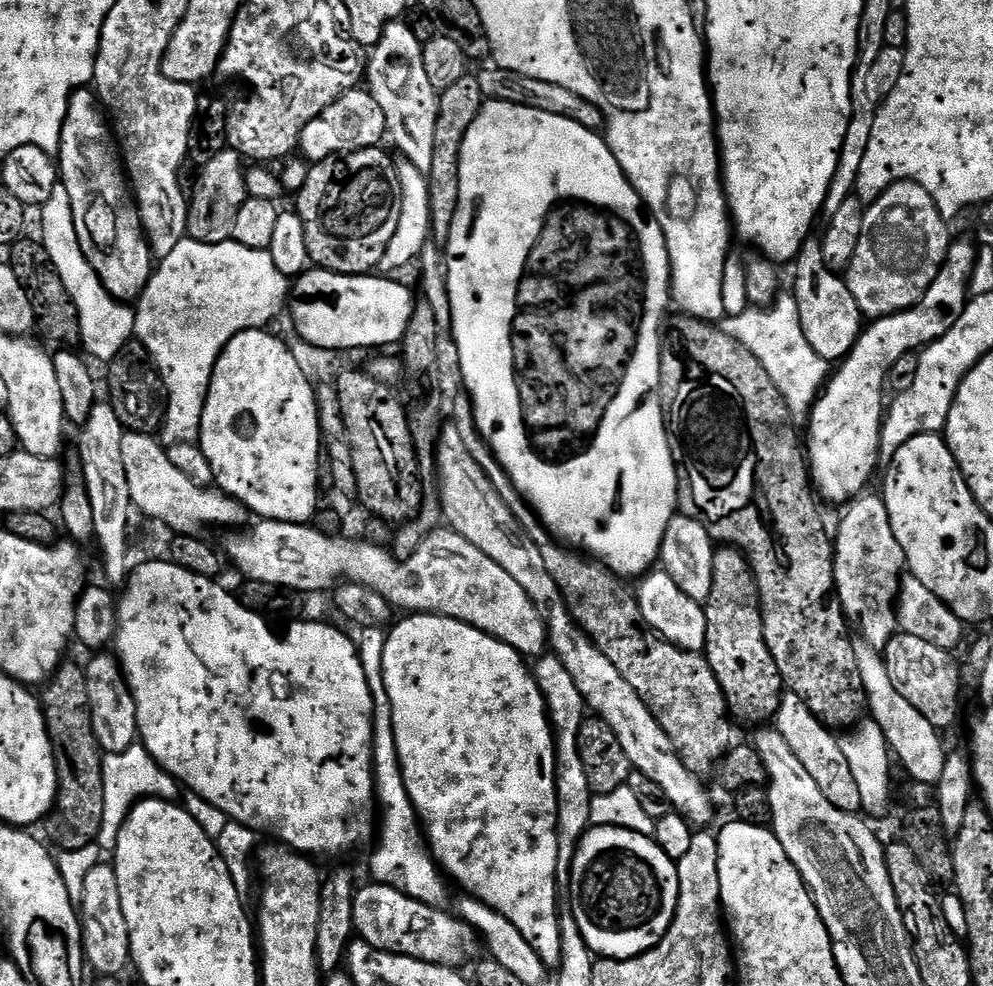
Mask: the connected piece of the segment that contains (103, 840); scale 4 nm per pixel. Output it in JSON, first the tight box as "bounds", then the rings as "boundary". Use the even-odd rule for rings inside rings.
{"bounds":[58,742,182,902],"boundary":[[[137,742],[127,748],[125,752],[114,752],[104,756],[102,770],[102,786],[104,787],[104,817],[98,843],[87,844],[82,850],[61,851],[58,856],[62,882],[66,882],[66,890],[73,901],[78,902],[84,896],[84,887],[94,866],[102,863],[100,847],[104,847],[108,854],[115,853],[118,834],[132,813],[132,807],[141,800],[170,800],[179,801],[182,793],[181,785],[161,766],[157,760],[145,750],[143,743]]]}

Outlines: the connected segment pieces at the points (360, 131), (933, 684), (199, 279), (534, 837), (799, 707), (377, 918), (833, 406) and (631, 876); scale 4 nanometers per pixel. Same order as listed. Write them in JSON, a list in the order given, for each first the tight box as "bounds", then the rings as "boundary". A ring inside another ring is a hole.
[{"bounds":[299,90,386,162],"boundary":[[[353,90],[338,98],[300,135],[299,151],[304,152],[308,162],[325,160],[331,156],[340,156],[343,152],[357,152],[363,148],[375,148],[386,136],[384,115],[378,102],[374,102],[371,92]]]},{"bounds":[882,631,960,730],"boundary":[[[897,631],[882,650],[894,690],[911,702],[935,728],[947,730],[960,716],[960,668],[951,651],[933,646],[914,634]]]},{"bounds":[135,238,290,445],"boundary":[[[185,238],[174,246],[173,252],[166,254],[155,265],[152,277],[135,305],[135,339],[143,344],[148,358],[156,365],[160,381],[166,393],[166,431],[162,440],[165,445],[180,443],[195,444],[200,438],[202,410],[214,366],[222,350],[239,332],[251,328],[267,329],[269,323],[290,300],[289,277],[274,266],[274,258],[266,250],[250,250],[230,239],[221,244],[207,244]]]},{"bounds":[382,614,562,970],"boundary":[[[408,614],[403,618],[405,620],[397,619],[387,633],[388,641],[382,654],[382,670],[386,682],[386,694],[390,698],[392,707],[392,725],[398,746],[398,758],[402,766],[402,778],[406,782],[406,790],[414,802],[416,814],[420,817],[421,825],[426,833],[432,859],[440,865],[443,875],[453,885],[461,884],[467,895],[476,897],[498,914],[505,916],[510,922],[514,922],[514,926],[518,926],[518,934],[522,934],[522,938],[526,938],[526,942],[534,946],[534,950],[549,970],[559,969],[562,958],[562,938],[560,937],[558,895],[556,896],[556,892],[558,893],[556,883],[556,867],[558,866],[556,739],[552,737],[552,725],[548,722],[548,711],[536,685],[533,669],[529,665],[527,668],[524,665],[525,657],[506,642],[466,622],[452,617],[425,614]]]},{"bounds":[774,691,862,813],"boundary":[[[785,691],[780,698],[780,705],[775,714],[774,727],[777,732],[786,738],[786,746],[794,750],[798,762],[806,766],[810,778],[814,778],[818,790],[838,806],[838,810],[843,812],[859,813],[862,809],[862,793],[858,791],[858,782],[854,782],[854,773],[850,770],[850,762],[846,762],[846,754],[842,754],[842,746],[839,739],[834,735],[833,729],[819,720],[798,698],[798,694]]]},{"bounds":[353,882,482,969],"boundary":[[[375,882],[369,883],[369,888],[362,887],[355,893],[353,898],[353,922],[355,931],[363,943],[374,946],[383,952],[398,954],[399,956],[409,956],[422,962],[431,964],[440,964],[443,968],[463,969],[463,964],[471,956],[476,956],[482,952],[482,944],[478,939],[478,933],[475,928],[465,924],[463,920],[455,915],[447,916],[444,910],[440,908],[431,908],[398,890],[394,890],[385,884]]]},{"bounds":[806,240,977,505],"boundary":[[[960,240],[949,243],[948,253],[942,262],[942,270],[938,270],[938,278],[930,282],[930,290],[922,294],[922,298],[913,308],[907,308],[904,312],[895,312],[892,316],[881,316],[873,319],[872,324],[861,331],[856,344],[850,350],[850,354],[839,361],[840,368],[831,373],[830,379],[823,392],[820,393],[815,404],[812,405],[812,415],[808,418],[806,425],[806,459],[810,469],[810,475],[815,491],[825,501],[832,504],[847,505],[865,491],[864,488],[872,480],[876,472],[876,464],[880,459],[880,429],[886,415],[886,381],[888,371],[902,358],[911,352],[919,353],[927,349],[928,345],[936,343],[952,329],[954,322],[962,318],[962,310],[966,310],[970,293],[968,284],[974,274],[976,265],[977,245],[972,245],[968,240]]]},{"bounds":[570,827,678,960],"boundary":[[[589,827],[572,863],[570,899],[578,930],[586,946],[597,957],[610,960],[632,960],[635,956],[657,948],[670,930],[678,906],[677,861],[667,856],[651,836],[643,836],[625,828]]]}]

